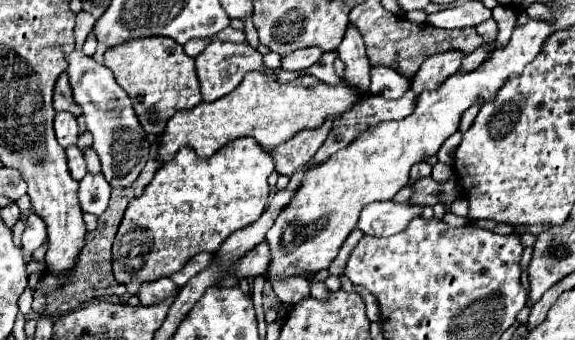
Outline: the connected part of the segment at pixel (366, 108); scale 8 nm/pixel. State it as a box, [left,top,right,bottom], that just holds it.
[309,89,417,165]

